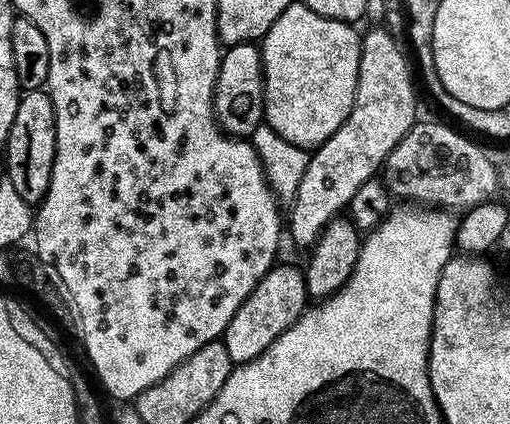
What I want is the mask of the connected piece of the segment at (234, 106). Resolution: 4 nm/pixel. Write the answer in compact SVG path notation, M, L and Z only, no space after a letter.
M256 43L230 44L221 53L219 74L215 80L215 94L213 95L213 113L217 115L217 124L228 136L238 138L252 137L265 119L265 79L263 78L263 62L261 49Z

